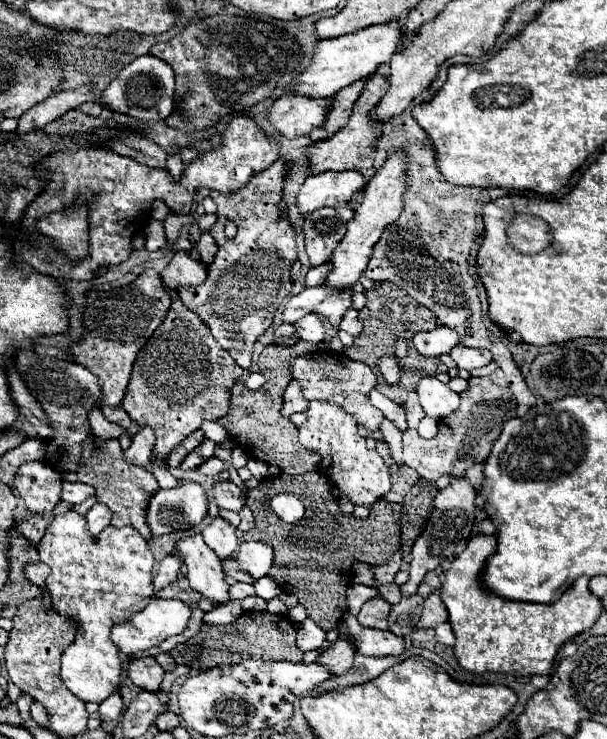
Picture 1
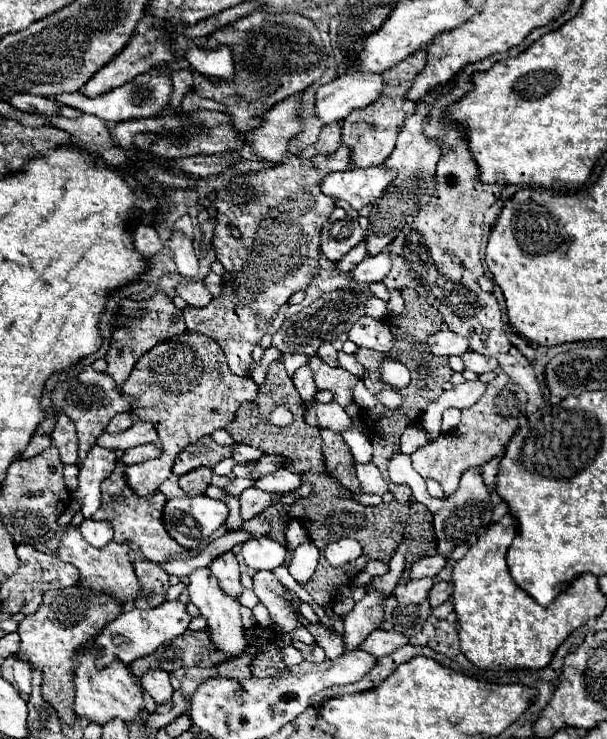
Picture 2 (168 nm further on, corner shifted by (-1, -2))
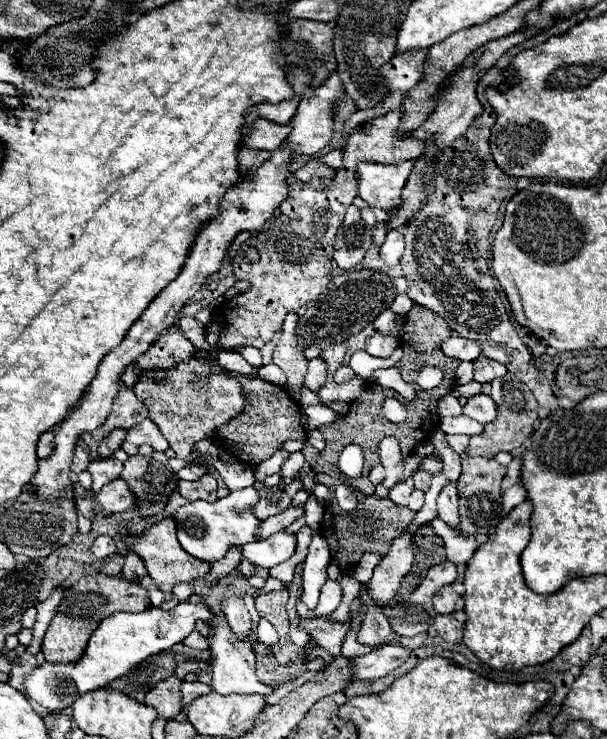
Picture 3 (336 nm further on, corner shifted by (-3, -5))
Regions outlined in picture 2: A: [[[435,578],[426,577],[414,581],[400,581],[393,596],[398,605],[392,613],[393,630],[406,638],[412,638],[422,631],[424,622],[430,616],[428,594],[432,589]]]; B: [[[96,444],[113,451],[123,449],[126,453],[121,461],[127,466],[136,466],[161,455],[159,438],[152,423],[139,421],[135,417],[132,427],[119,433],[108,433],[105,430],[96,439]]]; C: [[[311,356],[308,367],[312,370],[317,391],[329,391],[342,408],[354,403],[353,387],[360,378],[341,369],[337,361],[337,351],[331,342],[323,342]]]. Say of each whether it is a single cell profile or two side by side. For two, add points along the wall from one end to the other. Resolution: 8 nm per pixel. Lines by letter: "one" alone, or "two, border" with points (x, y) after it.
A: one
B: two, border (157, 445), (155, 443), (138, 444), (125, 451)
C: two, border (316, 353), (331, 366), (339, 366)

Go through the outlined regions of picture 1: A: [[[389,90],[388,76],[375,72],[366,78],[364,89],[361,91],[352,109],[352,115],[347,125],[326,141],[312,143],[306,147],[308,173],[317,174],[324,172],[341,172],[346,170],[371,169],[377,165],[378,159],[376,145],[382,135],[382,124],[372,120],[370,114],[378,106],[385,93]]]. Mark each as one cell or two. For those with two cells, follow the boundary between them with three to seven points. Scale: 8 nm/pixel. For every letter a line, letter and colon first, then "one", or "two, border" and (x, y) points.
A: one

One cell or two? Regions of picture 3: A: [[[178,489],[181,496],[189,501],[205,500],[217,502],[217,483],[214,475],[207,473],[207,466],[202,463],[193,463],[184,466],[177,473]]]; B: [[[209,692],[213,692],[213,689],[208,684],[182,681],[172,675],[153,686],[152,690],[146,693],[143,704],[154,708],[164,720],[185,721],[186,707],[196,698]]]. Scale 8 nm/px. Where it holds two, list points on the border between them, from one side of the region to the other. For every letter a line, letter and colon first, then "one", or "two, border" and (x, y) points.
A: two, border (206, 473), (194, 480), (179, 479)
B: two, border (183, 681), (180, 684), (182, 709), (176, 716), (177, 718)

